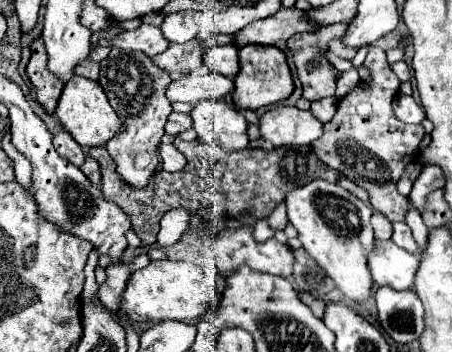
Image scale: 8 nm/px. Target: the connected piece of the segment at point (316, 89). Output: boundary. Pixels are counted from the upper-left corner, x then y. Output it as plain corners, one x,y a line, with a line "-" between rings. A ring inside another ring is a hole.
334,23
328,27
320,27
312,33
298,33
294,37
290,37
286,41
288,49
294,55
294,63
296,63
296,71
298,71
298,79
302,83
304,89
304,97
310,101
316,99
324,99
324,97
334,97
336,91
336,79
338,79
338,71
336,67
328,61
326,53
328,53
328,43
336,39
336,27
348,27
348,23

